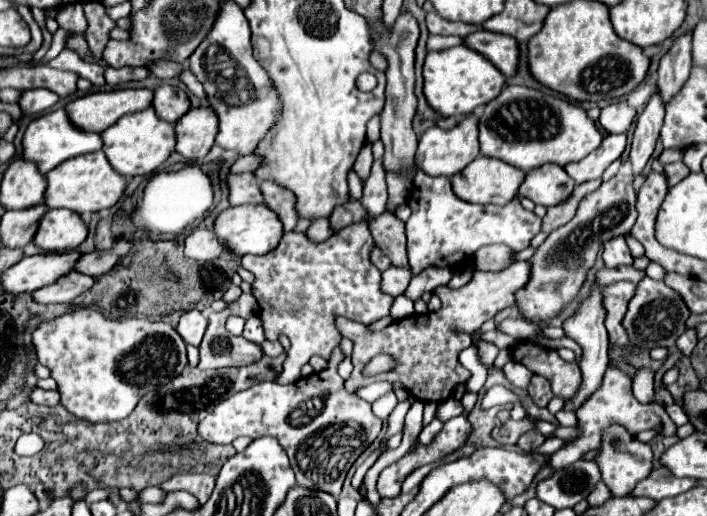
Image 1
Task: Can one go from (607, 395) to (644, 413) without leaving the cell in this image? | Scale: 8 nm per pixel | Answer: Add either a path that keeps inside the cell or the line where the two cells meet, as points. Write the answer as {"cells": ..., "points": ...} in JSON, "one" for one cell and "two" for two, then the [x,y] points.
{"cells":"one","points":[[631,412],[643,412]]}

